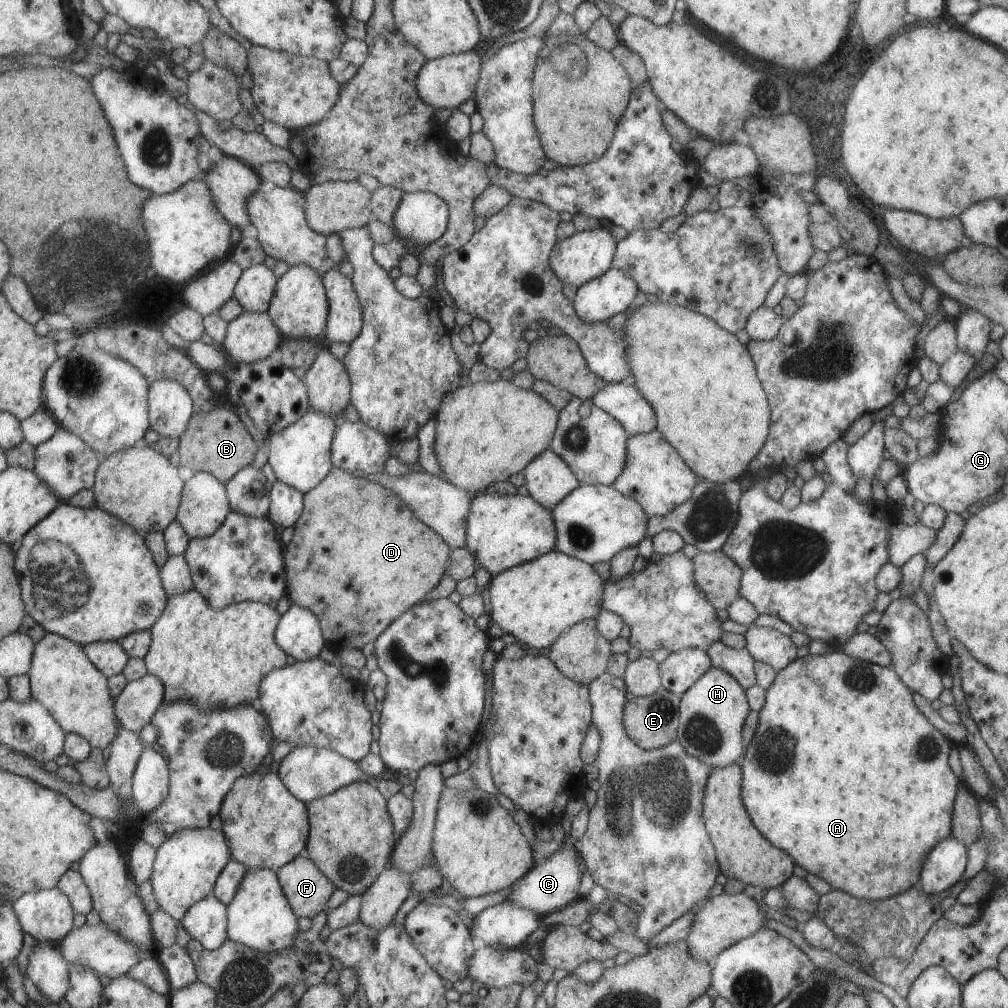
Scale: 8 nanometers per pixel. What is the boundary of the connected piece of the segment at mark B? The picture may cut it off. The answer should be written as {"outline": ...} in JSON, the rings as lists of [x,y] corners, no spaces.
{"outline":[[[215,405],[209,412],[193,413],[184,433],[178,439],[178,452],[175,462],[187,466],[193,473],[212,474],[225,484],[238,470],[252,464],[255,451],[260,445],[253,441],[237,413],[231,408]]]}

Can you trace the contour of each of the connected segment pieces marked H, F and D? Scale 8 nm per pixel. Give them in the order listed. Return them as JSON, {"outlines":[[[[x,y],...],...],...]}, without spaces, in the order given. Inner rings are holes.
{"outlines":[[[[711,668],[679,697],[676,738],[685,752],[709,768],[736,763],[744,753],[742,728],[750,709],[744,688],[726,672]]],[[[299,855],[287,864],[280,866],[276,877],[283,894],[296,918],[305,916],[310,920],[321,911],[326,911],[325,904],[334,891],[333,883],[305,855]]],[[[332,466],[327,476],[315,488],[308,490],[302,496],[302,503],[301,514],[297,518],[297,522],[292,526],[294,529],[292,538],[287,546],[282,547],[286,574],[285,596],[291,604],[306,608],[317,617],[325,646],[334,651],[342,650],[343,648],[355,648],[361,651],[367,643],[374,641],[385,630],[385,627],[391,624],[401,613],[414,604],[423,601],[425,594],[436,586],[445,572],[450,548],[434,530],[425,526],[418,518],[415,518],[411,509],[391,490],[366,478],[355,477],[352,473],[337,467]]]]}

